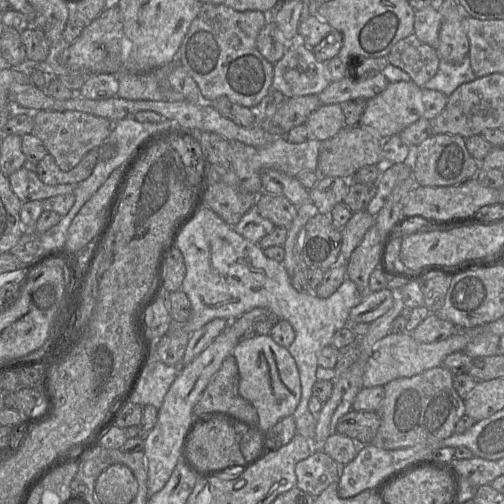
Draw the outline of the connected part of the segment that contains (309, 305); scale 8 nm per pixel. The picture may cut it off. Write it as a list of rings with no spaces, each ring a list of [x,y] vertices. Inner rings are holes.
[[[205,205],[182,229],[177,238],[176,247],[181,251],[186,267],[185,277],[180,289],[191,302],[192,314],[189,320],[184,323],[172,320],[171,328],[181,328],[191,334],[215,318],[235,320],[244,313],[258,307],[270,309],[281,320],[287,320],[291,324],[295,331],[295,338],[287,349],[296,362],[301,383],[301,397],[293,416],[296,423],[296,433],[301,434],[312,443],[317,416],[312,415],[309,411],[308,403],[313,395],[312,387],[317,380],[318,355],[323,348],[330,345],[335,332],[347,326],[351,309],[361,303],[364,294],[358,290],[355,283],[349,278],[346,278],[336,292],[328,298],[319,298],[313,292],[298,292],[292,286],[291,277],[282,262],[268,258],[259,244],[242,237],[234,227],[227,224]]]

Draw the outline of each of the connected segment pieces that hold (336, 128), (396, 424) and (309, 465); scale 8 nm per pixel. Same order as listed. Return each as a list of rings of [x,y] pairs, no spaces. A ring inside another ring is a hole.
[[[340,104],[321,105],[305,122],[310,139],[325,141],[334,137],[345,126],[345,117]]]
[[[438,366],[384,385],[385,397],[377,410],[380,426],[371,444],[395,450],[417,444],[436,444],[454,434],[456,423],[465,414],[465,404],[453,386],[453,378],[448,369]]]
[[[315,450],[296,464],[296,487],[317,497],[331,483],[339,481],[343,467],[323,450]]]

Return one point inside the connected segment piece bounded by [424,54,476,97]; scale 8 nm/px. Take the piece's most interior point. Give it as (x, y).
(449, 76)

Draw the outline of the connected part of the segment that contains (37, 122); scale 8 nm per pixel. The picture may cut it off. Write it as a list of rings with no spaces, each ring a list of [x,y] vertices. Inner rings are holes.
[[[40,110],[33,113],[33,123],[32,134],[43,142],[63,171],[73,169],[86,153],[99,148],[110,135],[113,124],[107,118],[75,110]]]

